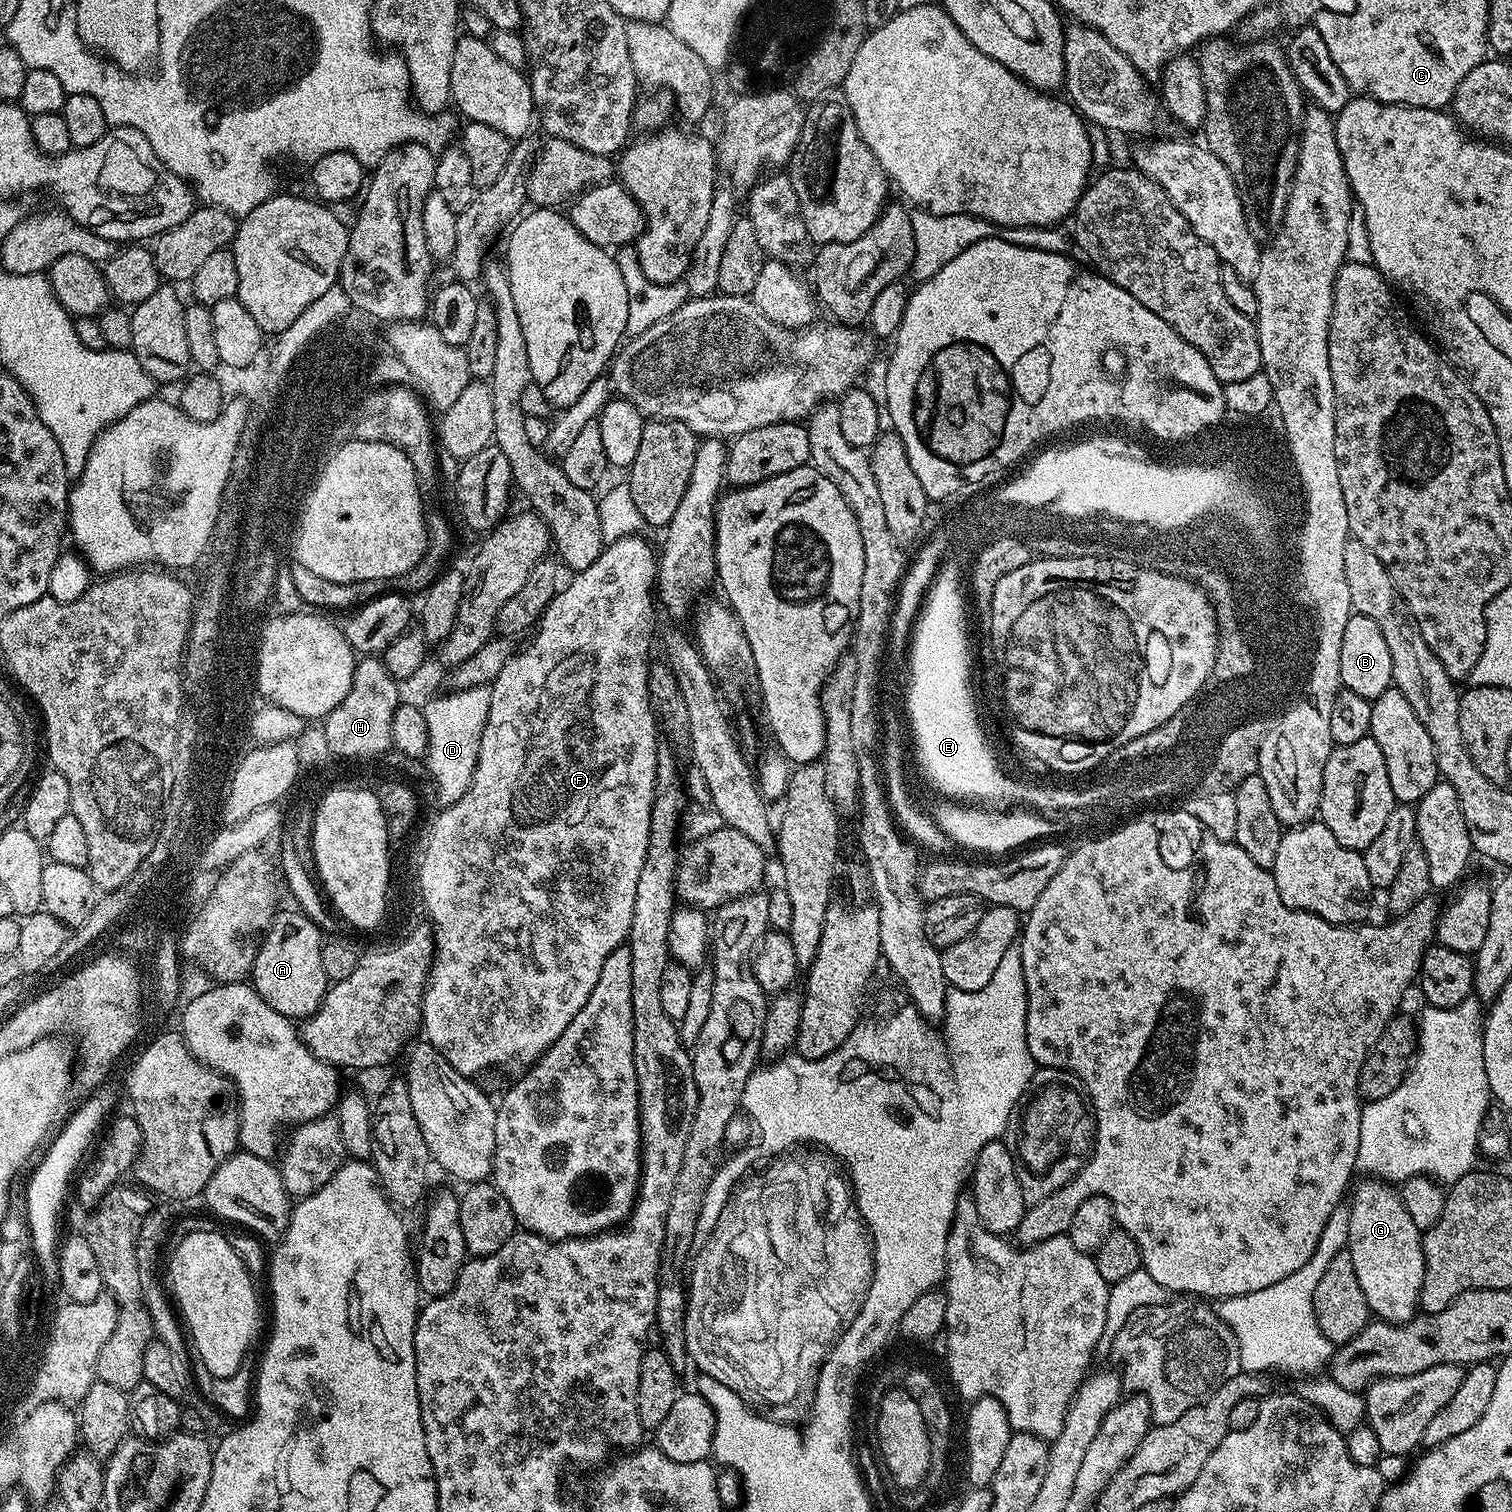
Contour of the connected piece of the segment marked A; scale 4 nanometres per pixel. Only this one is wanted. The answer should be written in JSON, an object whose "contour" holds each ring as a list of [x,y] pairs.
{"contour":[[[277,911],[272,917],[272,925],[263,933],[259,941],[254,966],[250,973],[250,983],[256,993],[274,1006],[278,1014],[293,1022],[303,1022],[313,1016],[322,1006],[322,998],[328,993],[330,978],[322,970],[322,950],[326,940],[320,937],[321,925],[316,924],[302,911],[286,913]]]}

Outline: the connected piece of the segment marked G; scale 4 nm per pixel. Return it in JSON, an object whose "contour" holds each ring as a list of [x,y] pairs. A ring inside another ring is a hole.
{"contour":[[[1369,1180],[1354,1196],[1352,1212],[1348,1217],[1348,1242],[1346,1251],[1354,1262],[1354,1274],[1358,1274],[1358,1286],[1366,1294],[1368,1311],[1377,1321],[1386,1324],[1405,1324],[1417,1315],[1420,1292],[1424,1289],[1424,1242],[1422,1230],[1414,1226],[1406,1206],[1402,1206],[1399,1191],[1391,1183]]]}

